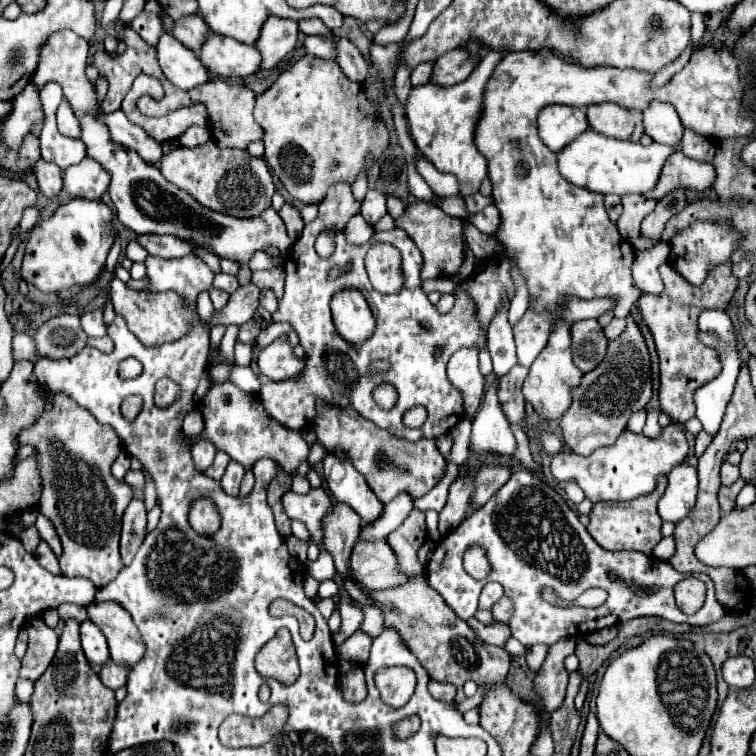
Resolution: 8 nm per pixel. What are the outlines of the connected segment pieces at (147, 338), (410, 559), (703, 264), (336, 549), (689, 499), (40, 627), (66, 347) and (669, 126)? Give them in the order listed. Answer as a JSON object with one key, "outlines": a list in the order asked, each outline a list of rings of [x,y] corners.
{"outlines":[[[[115,275],[110,288],[112,288],[112,304],[116,312],[126,318],[128,328],[138,336],[138,340],[144,342],[144,346],[158,346],[182,338],[188,332],[190,322],[194,320],[192,312],[186,310],[182,298],[178,298],[176,292],[156,292],[156,294],[136,292],[130,290],[124,282],[120,282]]],[[[412,510],[410,516],[388,536],[388,542],[398,554],[400,566],[402,570],[406,570],[406,574],[414,576],[418,574],[418,570],[424,570],[422,564],[418,564],[416,560],[416,552],[422,546],[422,542],[426,542],[425,513]]],[[[694,222],[694,226],[690,226],[686,232],[678,234],[678,236],[674,236],[674,240],[670,240],[670,256],[668,256],[668,262],[688,282],[702,284],[704,278],[706,278],[706,274],[708,274],[708,270],[712,270],[718,264],[726,264],[730,260],[730,254],[736,250],[740,238],[742,238],[742,234],[736,232],[736,228],[732,228],[730,224]]],[[[336,504],[334,514],[330,514],[330,518],[326,518],[326,526],[324,526],[326,550],[330,550],[330,554],[334,556],[336,570],[340,572],[342,578],[346,578],[350,574],[348,560],[350,560],[352,548],[358,540],[360,528],[362,528],[362,520],[346,504]]],[[[682,462],[672,468],[668,474],[668,486],[664,496],[658,502],[658,514],[662,520],[680,522],[696,502],[698,492],[698,478],[696,468],[688,462]]],[[[38,618],[26,628],[26,632],[28,632],[30,640],[28,640],[26,656],[22,658],[20,676],[24,676],[28,680],[38,680],[56,654],[56,648],[58,648],[56,630],[48,628],[44,624],[44,620]]],[[[60,314],[42,324],[34,334],[38,354],[46,358],[70,358],[86,346],[86,334],[76,314]]],[[[652,102],[644,110],[644,128],[654,142],[666,144],[666,146],[680,144],[684,134],[684,126],[676,110],[664,102]]]]}

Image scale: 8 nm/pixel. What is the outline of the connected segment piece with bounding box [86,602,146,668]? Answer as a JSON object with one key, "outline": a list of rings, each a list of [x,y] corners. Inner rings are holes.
{"outline":[[[94,602],[86,610],[90,620],[106,636],[110,646],[110,658],[120,666],[134,668],[144,658],[146,646],[130,614],[126,614],[122,606],[114,606],[114,602]]]}

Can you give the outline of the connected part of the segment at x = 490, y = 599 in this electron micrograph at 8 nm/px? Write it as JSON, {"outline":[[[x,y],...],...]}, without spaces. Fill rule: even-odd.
{"outline":[[[486,582],[486,586],[482,588],[482,594],[480,594],[480,608],[484,610],[490,610],[490,606],[494,602],[498,602],[498,598],[504,596],[504,590],[498,582]]]}

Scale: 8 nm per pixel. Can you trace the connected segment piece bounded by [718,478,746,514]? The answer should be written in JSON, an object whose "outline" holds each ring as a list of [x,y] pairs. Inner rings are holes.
{"outline":[[[738,478],[732,486],[722,486],[720,488],[720,494],[718,494],[718,502],[720,502],[720,506],[722,506],[722,512],[724,514],[728,514],[730,510],[732,510],[732,506],[734,506],[734,498],[738,496],[738,492],[742,490],[742,486],[744,486],[746,482],[742,482],[742,478]]]}

